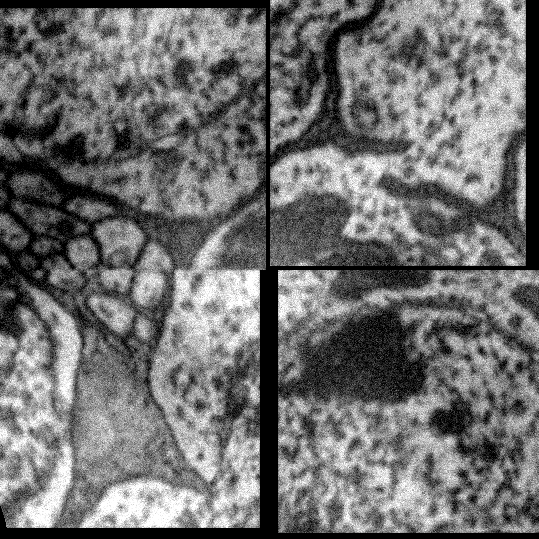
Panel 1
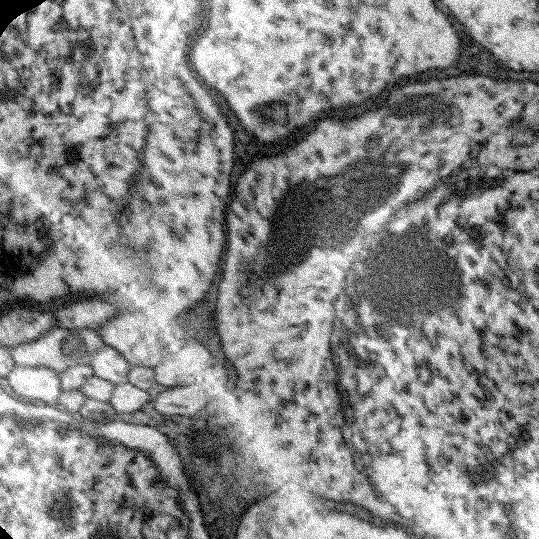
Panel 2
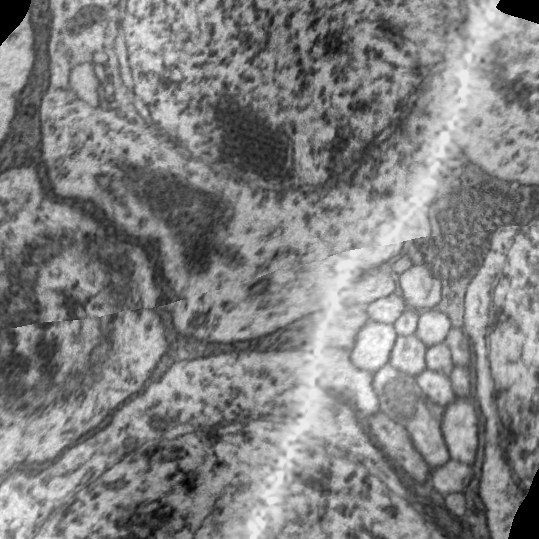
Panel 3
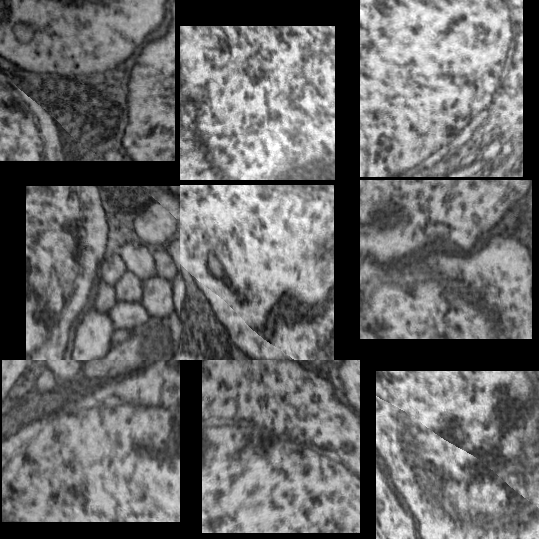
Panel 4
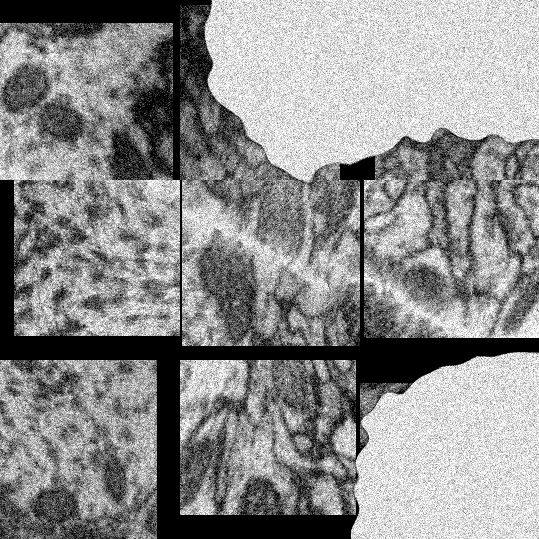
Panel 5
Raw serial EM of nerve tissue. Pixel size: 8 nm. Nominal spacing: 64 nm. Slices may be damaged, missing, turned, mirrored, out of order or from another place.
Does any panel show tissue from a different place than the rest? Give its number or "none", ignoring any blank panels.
5

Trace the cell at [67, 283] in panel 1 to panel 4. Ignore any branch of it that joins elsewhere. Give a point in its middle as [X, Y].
[140, 260]

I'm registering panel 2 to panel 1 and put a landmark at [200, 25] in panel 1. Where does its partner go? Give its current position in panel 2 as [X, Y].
[64, 110]

